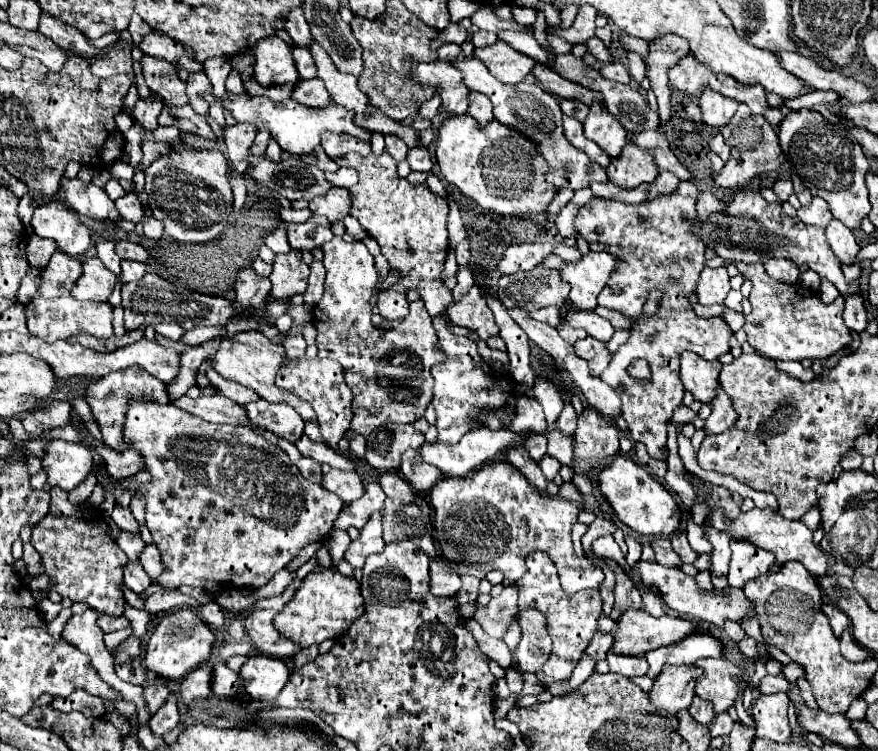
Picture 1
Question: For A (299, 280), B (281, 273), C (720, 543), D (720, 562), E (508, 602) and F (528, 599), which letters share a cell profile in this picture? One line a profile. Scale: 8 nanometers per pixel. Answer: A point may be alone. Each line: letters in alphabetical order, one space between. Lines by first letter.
A B
C D
E
F

